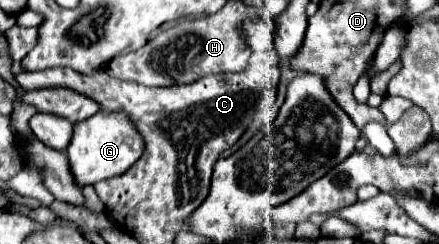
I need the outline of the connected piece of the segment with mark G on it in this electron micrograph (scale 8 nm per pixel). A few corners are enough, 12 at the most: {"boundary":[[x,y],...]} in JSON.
{"boundary":[[122,113],[74,125],[78,187],[128,171],[144,141]]}

